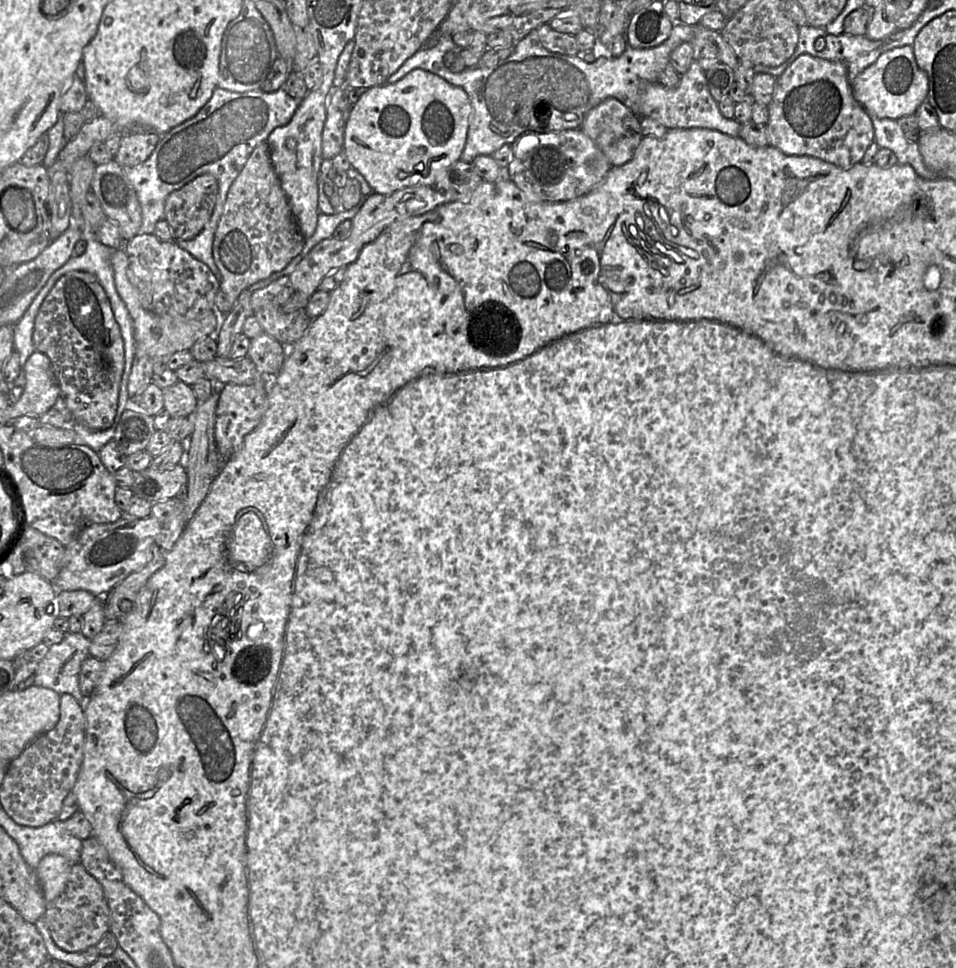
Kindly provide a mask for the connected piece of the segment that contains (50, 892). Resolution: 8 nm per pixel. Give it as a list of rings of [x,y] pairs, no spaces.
[[[48,854],[39,862],[35,872],[46,905],[53,902],[64,891],[73,864],[58,854]]]

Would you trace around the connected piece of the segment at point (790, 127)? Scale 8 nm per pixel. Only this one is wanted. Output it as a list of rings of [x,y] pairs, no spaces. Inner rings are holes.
[[[806,53],[800,55],[776,78],[773,97],[767,108],[769,146],[788,156],[808,156],[837,167],[852,167],[861,163],[866,149],[874,141],[870,115],[855,100],[847,68],[842,62],[832,62]]]

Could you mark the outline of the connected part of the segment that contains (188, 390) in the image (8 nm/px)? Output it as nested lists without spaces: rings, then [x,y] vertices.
[[[178,381],[172,386],[163,389],[164,410],[172,418],[189,417],[197,409],[199,401],[190,385]]]

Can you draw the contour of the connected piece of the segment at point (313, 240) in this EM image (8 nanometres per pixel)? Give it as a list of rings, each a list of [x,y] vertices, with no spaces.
[[[319,175],[318,204],[320,213],[318,215],[318,223],[314,234],[310,238],[306,239],[305,246],[300,254],[294,257],[283,270],[275,272],[269,277],[251,285],[248,288],[250,292],[252,293],[253,291],[262,289],[280,277],[290,276],[290,274],[295,270],[301,260],[312,250],[315,245],[324,239],[333,237],[333,233],[339,224],[345,220],[352,220],[355,217],[366,199],[367,196],[363,196],[362,194],[360,202],[355,207],[341,213],[336,213],[330,203],[329,198],[325,194],[324,180]]]

